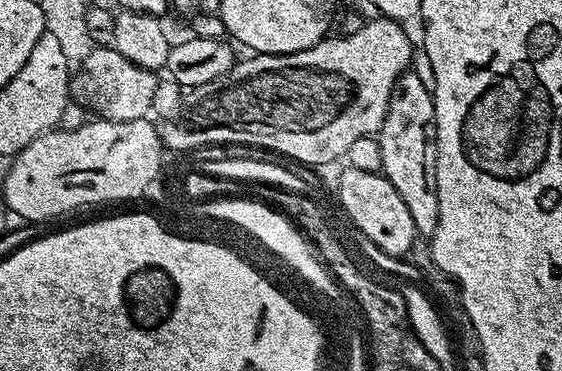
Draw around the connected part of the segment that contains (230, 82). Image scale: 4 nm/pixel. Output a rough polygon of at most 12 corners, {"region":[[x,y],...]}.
{"region":[[369,19],[191,89],[165,149],[310,166],[379,133],[414,60]]}

